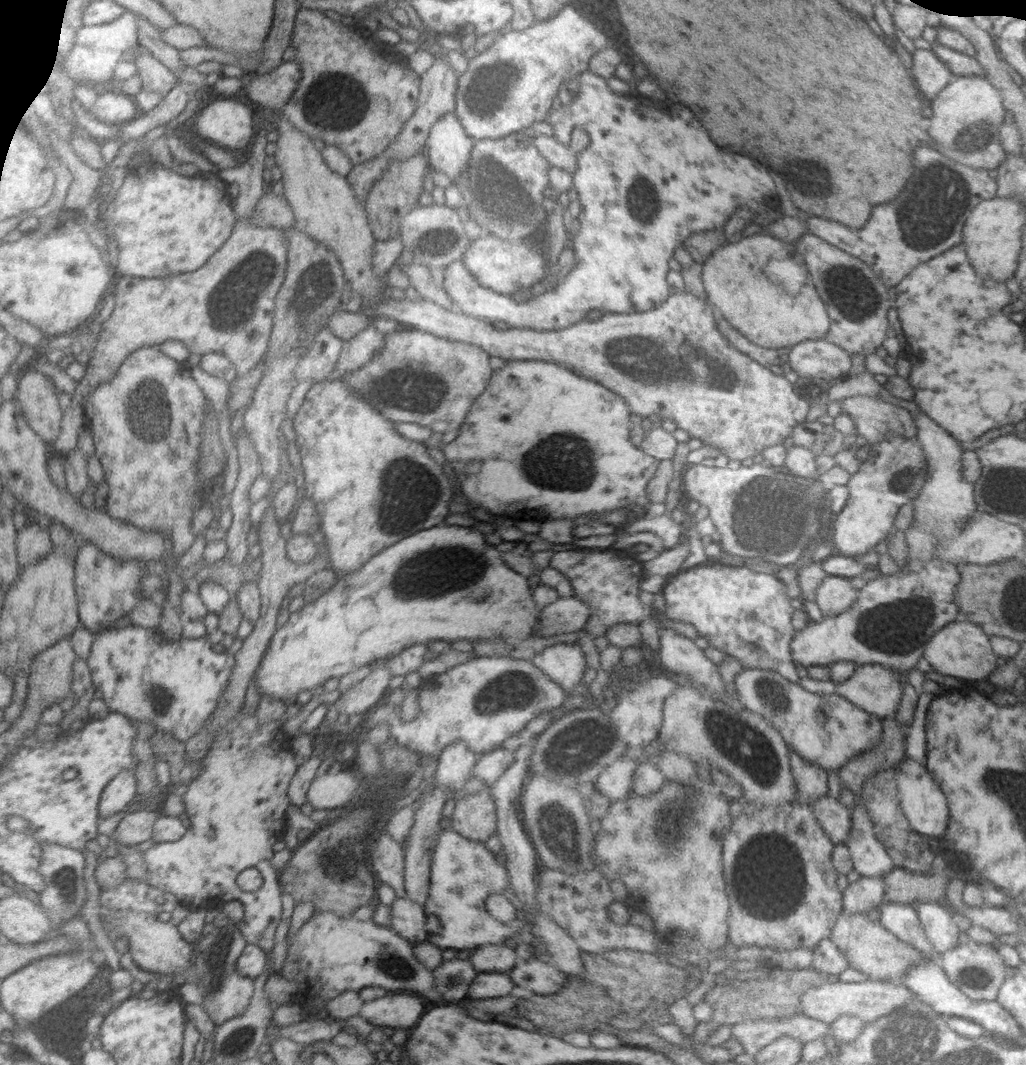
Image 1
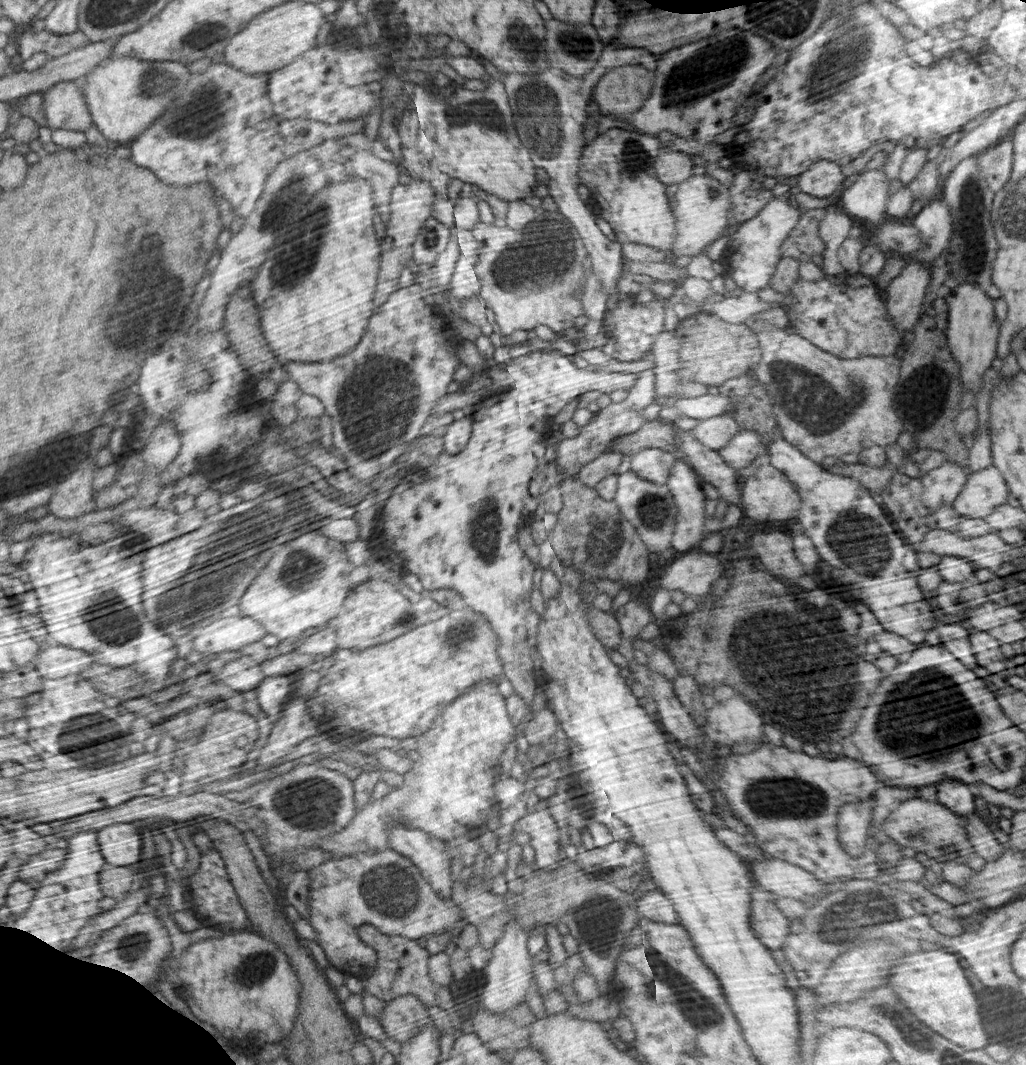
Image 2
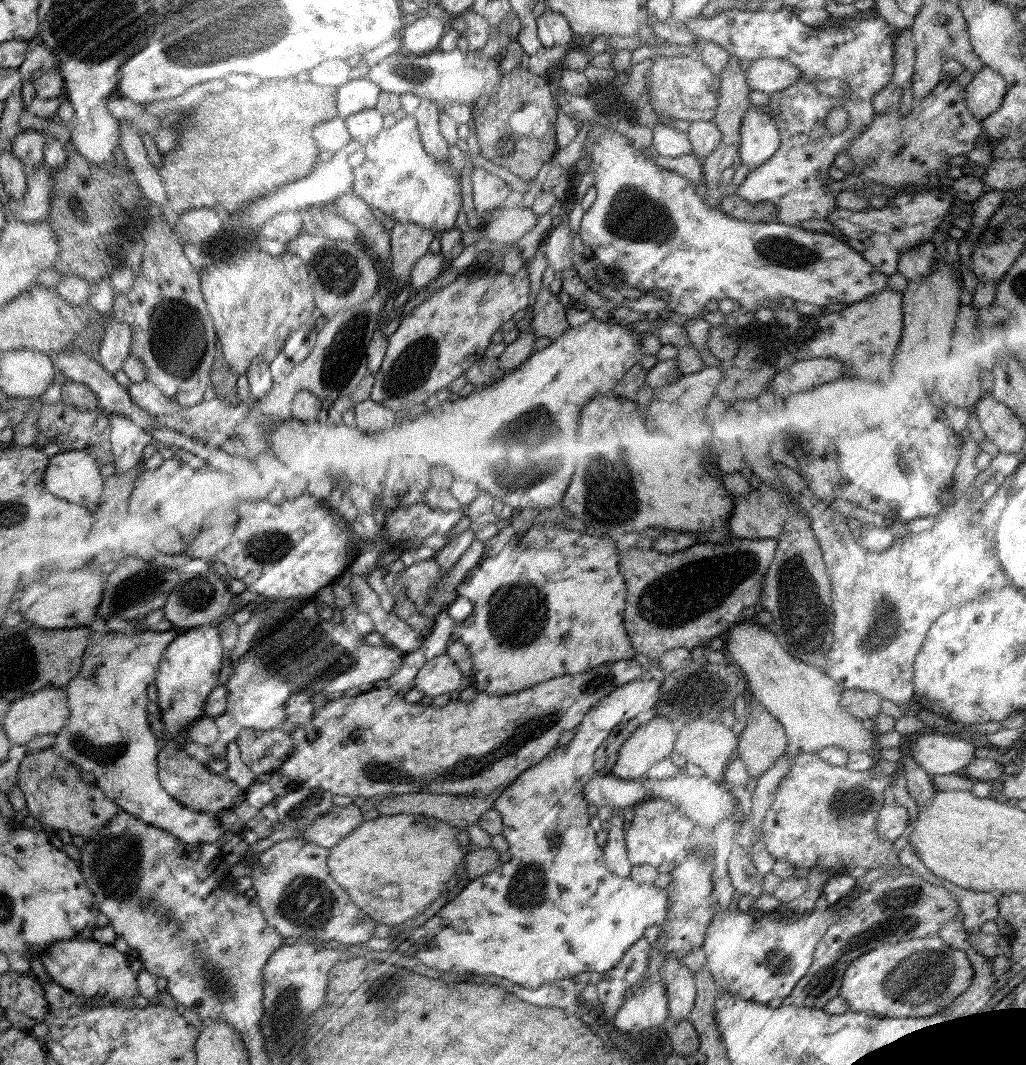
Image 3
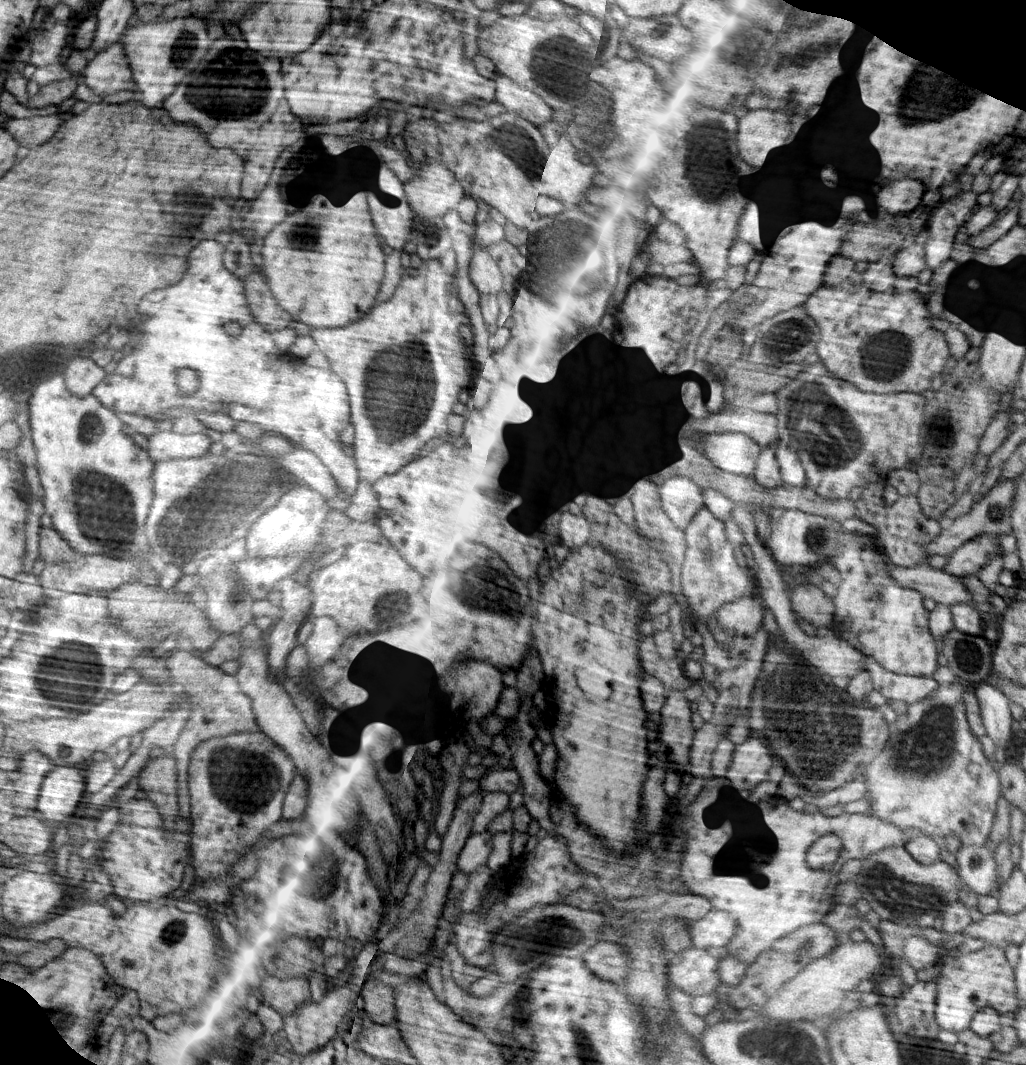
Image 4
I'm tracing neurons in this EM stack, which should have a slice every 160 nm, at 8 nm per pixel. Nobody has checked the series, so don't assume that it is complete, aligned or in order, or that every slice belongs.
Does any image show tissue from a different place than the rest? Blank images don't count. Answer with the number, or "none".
none

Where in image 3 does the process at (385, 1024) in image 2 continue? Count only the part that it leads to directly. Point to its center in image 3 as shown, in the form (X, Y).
(1000, 424)

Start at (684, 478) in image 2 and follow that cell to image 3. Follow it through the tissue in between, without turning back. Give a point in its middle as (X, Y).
(444, 337)

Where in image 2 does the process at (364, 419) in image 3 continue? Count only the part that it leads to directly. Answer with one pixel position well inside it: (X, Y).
(657, 465)

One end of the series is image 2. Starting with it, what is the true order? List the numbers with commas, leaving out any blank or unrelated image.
2, 4, 1, 3

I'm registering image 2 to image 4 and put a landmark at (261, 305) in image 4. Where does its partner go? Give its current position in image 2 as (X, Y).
(249, 352)

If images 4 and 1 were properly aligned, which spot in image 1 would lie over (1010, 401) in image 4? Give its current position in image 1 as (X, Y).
(754, 1029)

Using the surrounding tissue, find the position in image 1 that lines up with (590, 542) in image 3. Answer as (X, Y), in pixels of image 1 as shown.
(459, 469)

